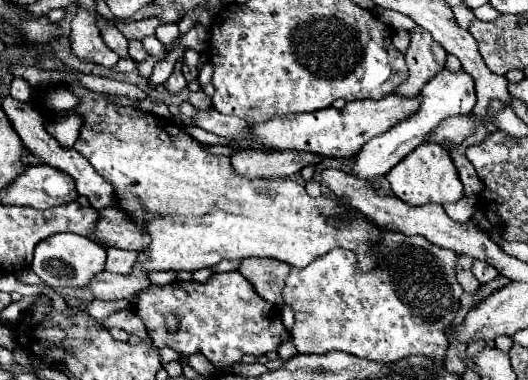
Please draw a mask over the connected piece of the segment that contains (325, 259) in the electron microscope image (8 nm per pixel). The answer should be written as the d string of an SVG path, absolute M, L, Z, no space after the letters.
M382 226L380 232L380 240L370 244L370 252L376 258L376 266L372 270L358 270L358 256L344 248L326 252L324 256L312 260L306 268L290 270L282 298L296 316L296 324L290 334L300 354L326 354L330 350L340 350L378 362L398 362L420 354L444 362L450 346L446 332L460 310L460 296L464 294L456 280L458 254L454 250L434 246L422 236L406 236L386 226Z

